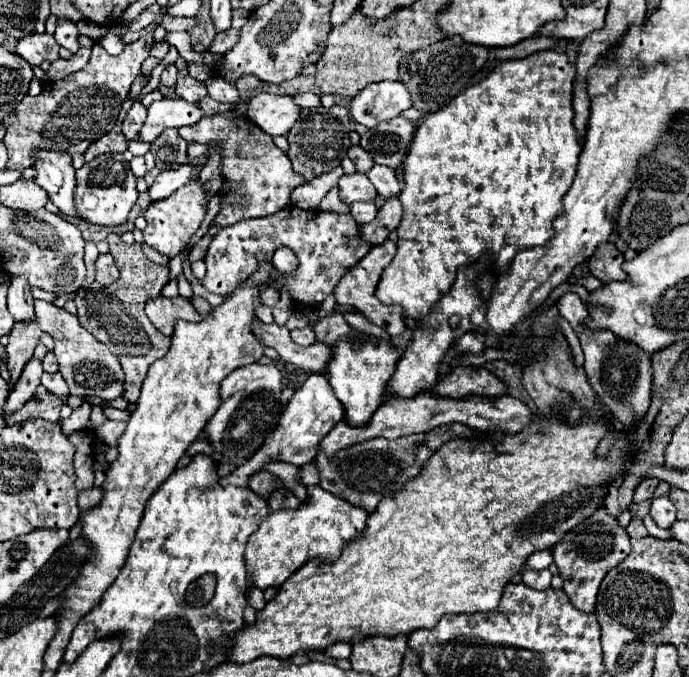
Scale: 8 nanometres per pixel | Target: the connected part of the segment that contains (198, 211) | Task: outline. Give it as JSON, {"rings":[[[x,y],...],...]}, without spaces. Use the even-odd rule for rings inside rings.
{"rings":[[[191,181],[189,185],[183,185],[171,197],[155,201],[145,211],[145,219],[147,219],[147,229],[143,231],[145,243],[167,257],[175,257],[181,249],[185,249],[185,245],[193,237],[193,233],[199,229],[199,225],[205,217],[205,211],[207,211],[207,199],[205,199],[205,191],[203,191],[203,183]]]}

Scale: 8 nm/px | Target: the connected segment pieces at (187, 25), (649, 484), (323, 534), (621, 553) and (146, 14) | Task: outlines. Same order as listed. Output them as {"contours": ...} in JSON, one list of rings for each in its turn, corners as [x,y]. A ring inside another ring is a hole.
{"contours":[[[[163,17],[163,21],[161,21],[161,26],[168,31],[177,32],[177,31],[189,31],[191,27],[195,25],[195,19],[193,17]]],[[[645,479],[637,489],[635,489],[635,497],[633,497],[633,503],[641,503],[641,501],[647,501],[647,499],[653,499],[653,491],[655,487],[659,485],[657,479]]],[[[307,485],[307,503],[295,511],[271,511],[259,529],[249,537],[245,549],[245,567],[251,585],[265,591],[267,587],[281,587],[289,575],[311,559],[333,563],[343,553],[343,547],[363,535],[367,511],[323,491],[319,485]]],[[[605,507],[597,509],[597,513],[589,517],[585,525],[589,525],[589,531],[569,531],[565,539],[553,547],[551,553],[563,579],[563,591],[567,593],[571,605],[583,613],[593,613],[603,577],[609,569],[617,567],[629,553],[629,535],[625,529],[619,527],[615,517],[607,515]]],[[[151,5],[149,9],[145,9],[133,23],[129,23],[127,27],[129,27],[129,31],[141,31],[141,29],[145,29],[147,25],[151,25],[153,21],[155,21],[155,17],[161,13],[161,7],[159,5]]]]}

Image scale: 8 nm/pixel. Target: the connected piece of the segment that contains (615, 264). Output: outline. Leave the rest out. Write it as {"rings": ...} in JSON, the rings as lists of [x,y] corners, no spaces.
{"rings":[[[601,243],[588,259],[588,268],[590,273],[603,283],[625,281],[621,261],[625,261],[623,253],[619,253],[613,243]]]}

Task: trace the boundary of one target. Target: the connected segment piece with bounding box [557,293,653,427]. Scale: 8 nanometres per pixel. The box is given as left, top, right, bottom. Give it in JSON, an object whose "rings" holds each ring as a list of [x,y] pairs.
{"rings":[[[565,293],[557,301],[559,313],[573,325],[575,333],[579,335],[583,353],[585,353],[585,373],[587,379],[599,397],[601,405],[607,407],[607,411],[613,415],[615,421],[619,421],[623,427],[631,427],[637,419],[641,419],[651,403],[651,387],[653,387],[653,375],[651,375],[651,357],[647,353],[641,353],[637,345],[629,345],[621,341],[619,337],[613,337],[609,331],[591,331],[583,325],[587,317],[587,307],[579,299],[577,293]]]}

